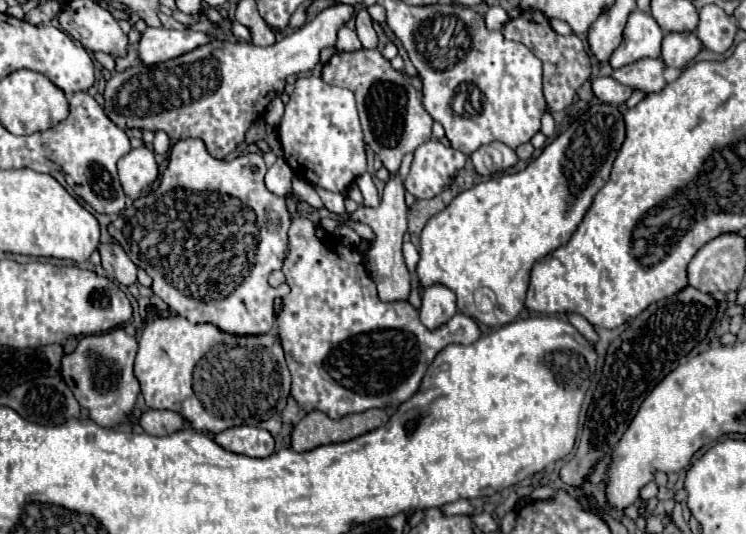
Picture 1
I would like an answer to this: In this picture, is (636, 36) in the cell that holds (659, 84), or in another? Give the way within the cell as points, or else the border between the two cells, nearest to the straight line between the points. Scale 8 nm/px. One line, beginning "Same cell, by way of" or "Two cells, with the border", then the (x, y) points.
Two cells, with the border (614, 69), (621, 68), (621, 66), (626, 66), (627, 64), (632, 64), (633, 62), (637, 62), (637, 60), (642, 60), (643, 58), (660, 59)

